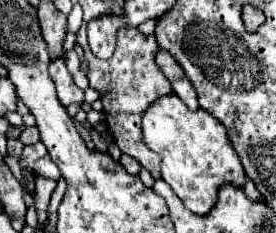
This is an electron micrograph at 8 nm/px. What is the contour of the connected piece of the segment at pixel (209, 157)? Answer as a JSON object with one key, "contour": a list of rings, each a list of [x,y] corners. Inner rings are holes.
{"contour":[[[166,94],[158,98],[146,110],[142,118],[142,136],[146,146],[162,156],[162,178],[170,184],[170,188],[184,202],[184,206],[194,214],[206,214],[216,204],[218,188],[222,184],[230,182],[234,186],[244,186],[244,168],[228,142],[224,126],[208,110],[188,110],[188,106],[176,94]]]}

